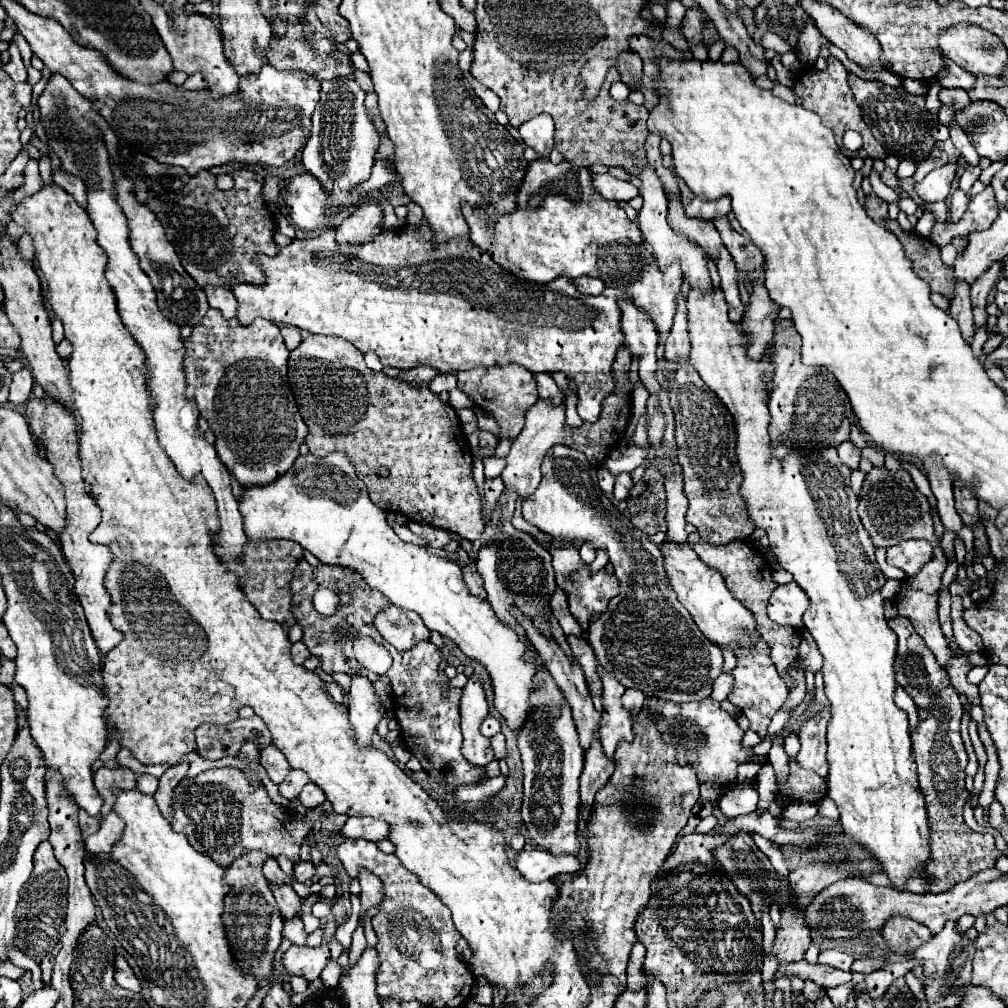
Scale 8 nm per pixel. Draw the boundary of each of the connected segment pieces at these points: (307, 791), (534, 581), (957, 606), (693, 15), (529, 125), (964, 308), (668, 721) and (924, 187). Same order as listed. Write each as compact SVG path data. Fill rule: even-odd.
M307 783L305 789L303 789L301 795L299 795L299 801L301 801L307 809L313 809L313 807L323 805L323 801L325 801L325 793L323 793L315 783Z
M505 489L499 497L499 525L495 525L489 541L479 549L477 553L477 571L485 581L485 591L487 591L487 601L493 605L497 617L501 617L507 625L515 627L519 635L525 635L523 627L515 621L515 617L509 613L509 609L513 605L517 605L517 609L521 609L527 617L533 619L533 625L537 625L537 629L541 629L541 633L545 633L545 637L551 637L551 629L549 629L549 593L553 593L553 589L557 589L555 585L555 573L551 567L551 555L547 549L543 549L541 545L537 545L537 541L523 533L517 531L511 525L511 517L515 511L515 501L517 501L517 493Z
M953 597L953 637L955 643L959 645L959 649L963 649L965 653L981 653L985 657L989 657L981 637L969 629L963 621L963 605L961 605L961 597Z
M687 9L687 13L685 13L685 17L683 17L683 35L685 35L685 39L687 39L687 43L689 43L689 47L691 47L691 53L693 53L693 57L699 61L703 61L703 59L707 59L707 47L701 47L701 27L703 27L703 15L701 15L701 11L699 9Z
M537 115L519 127L519 135L527 147L531 147L537 155L549 157L553 149L553 119L549 115Z
M957 281L955 297L951 299L951 307L949 307L949 315L957 321L967 345L971 345L973 335L975 335L975 325L973 325L973 311L971 311L971 299L969 299L969 285L965 285L963 281Z
M707 697L705 701L693 701L693 703L661 703L659 699L647 699L647 705L651 705L653 713L659 713L661 721L657 721L657 729L661 729L661 735L669 745L677 749L677 759L681 765L689 761L697 769L699 783L705 781L717 781L725 787L737 783L737 767L741 763L749 763L751 749L741 747L743 729L737 725L737 721L721 709L717 701Z
M947 163L943 167L933 169L923 181L919 181L915 185L917 195L925 201L925 203L935 203L935 201L945 201L949 191L951 191L951 183L955 179L957 173L957 163Z

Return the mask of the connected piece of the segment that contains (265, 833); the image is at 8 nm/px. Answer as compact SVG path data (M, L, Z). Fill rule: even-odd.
M231 767L183 779L175 789L173 809L173 831L185 833L193 849L213 857L219 865L231 865L233 859L253 849L261 849L271 857L279 857L279 853L283 853L293 859L299 855L303 837L311 831L311 821L307 817L299 821L293 815L287 815L283 807L269 799L265 787L253 789L241 771Z

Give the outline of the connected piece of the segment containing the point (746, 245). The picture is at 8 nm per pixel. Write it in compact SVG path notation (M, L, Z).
M719 217L719 219L713 219L717 231L721 233L721 239L725 243L725 247L729 249L731 257L735 259L735 265L739 271L743 273L753 273L753 271L759 271L761 265L763 265L763 255L761 251L749 241L745 239L743 235L739 235L727 217Z

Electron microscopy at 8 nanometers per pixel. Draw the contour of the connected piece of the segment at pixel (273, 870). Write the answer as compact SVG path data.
M269 859L269 861L265 861L265 865L263 865L263 875L265 875L265 879L269 881L269 883L273 883L273 885L291 885L293 883L293 877L289 877L289 875L285 875L281 869L279 869L279 865L277 865L277 861L275 859Z

